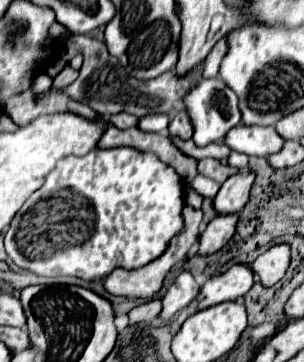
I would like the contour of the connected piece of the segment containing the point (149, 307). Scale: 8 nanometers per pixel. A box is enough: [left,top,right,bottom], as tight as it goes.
[128,298,160,326]

